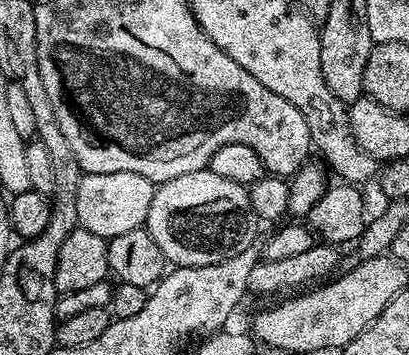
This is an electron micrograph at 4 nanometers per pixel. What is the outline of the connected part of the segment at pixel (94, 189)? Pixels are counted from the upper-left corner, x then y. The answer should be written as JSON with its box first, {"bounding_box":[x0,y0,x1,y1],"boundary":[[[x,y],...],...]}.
{"bounding_box":[75,172,155,240],"boundary":[[[135,172],[82,173],[79,196],[75,196],[75,205],[79,208],[77,225],[80,229],[95,232],[95,236],[106,240],[123,236],[123,232],[142,229],[151,208],[154,189],[155,184],[151,180]]]}

